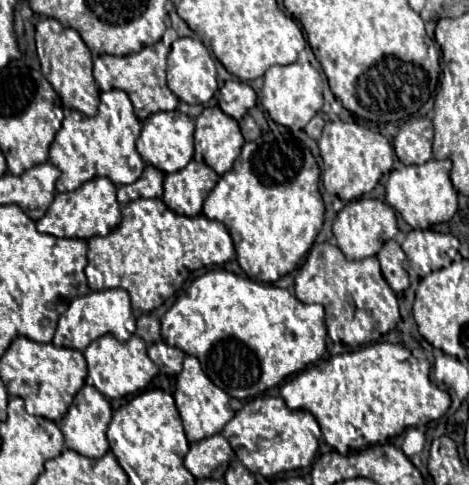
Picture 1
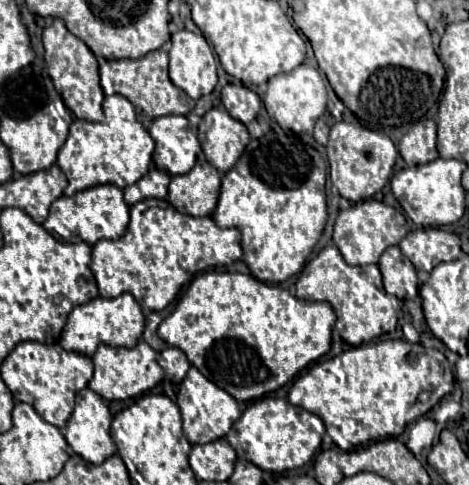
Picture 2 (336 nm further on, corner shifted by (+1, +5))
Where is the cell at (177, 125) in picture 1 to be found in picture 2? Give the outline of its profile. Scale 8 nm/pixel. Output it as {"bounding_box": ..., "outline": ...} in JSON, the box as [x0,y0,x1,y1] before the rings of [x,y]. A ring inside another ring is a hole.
{"bounding_box":[148,117,200,175],"outline":[[[158,117],[148,131],[156,143],[154,163],[158,169],[168,175],[184,175],[194,167],[200,153],[200,141],[196,137],[196,127],[192,127],[186,117]]]}

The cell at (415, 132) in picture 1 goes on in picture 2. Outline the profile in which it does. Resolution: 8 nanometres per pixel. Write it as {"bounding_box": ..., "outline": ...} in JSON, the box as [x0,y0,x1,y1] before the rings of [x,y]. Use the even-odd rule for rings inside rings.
{"bounding_box":[398,119,438,165],"outline":[[[422,119],[414,123],[408,133],[402,137],[398,151],[402,159],[412,165],[430,163],[438,157],[436,151],[436,123],[432,119]]]}

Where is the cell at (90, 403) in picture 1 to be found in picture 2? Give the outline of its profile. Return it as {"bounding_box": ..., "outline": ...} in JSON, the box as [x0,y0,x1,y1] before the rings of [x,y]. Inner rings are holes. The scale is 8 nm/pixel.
{"bounding_box":[64,387,116,465],"outline":[[[88,387],[82,389],[76,395],[76,407],[72,411],[72,417],[66,425],[66,429],[64,429],[68,445],[74,449],[74,453],[78,453],[88,463],[94,463],[94,465],[104,463],[110,455],[116,453],[116,445],[110,437],[110,421],[112,421],[112,415],[110,415],[106,403],[102,401],[102,397],[96,395],[94,391],[90,391]]]}

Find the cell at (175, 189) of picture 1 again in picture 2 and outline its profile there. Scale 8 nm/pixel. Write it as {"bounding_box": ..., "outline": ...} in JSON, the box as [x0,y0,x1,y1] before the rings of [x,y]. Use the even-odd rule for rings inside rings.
{"bounding_box":[168,155,220,217],"outline":[[[202,155],[192,171],[172,177],[168,188],[168,203],[180,213],[192,217],[208,217],[214,213],[220,195],[220,171],[216,171]]]}

